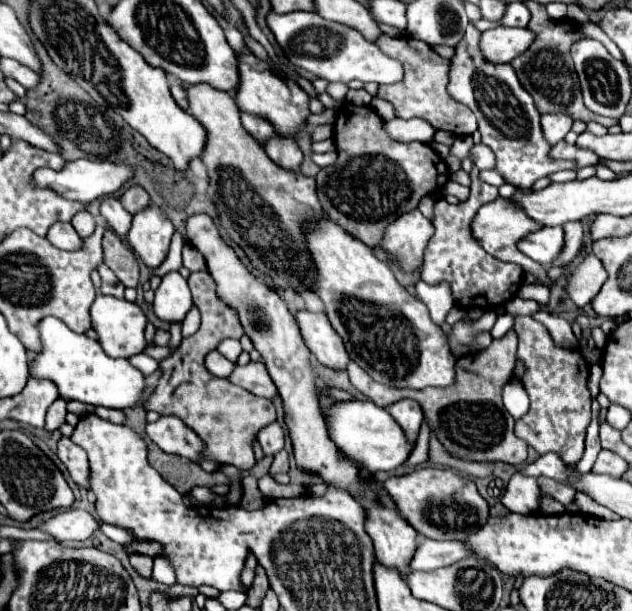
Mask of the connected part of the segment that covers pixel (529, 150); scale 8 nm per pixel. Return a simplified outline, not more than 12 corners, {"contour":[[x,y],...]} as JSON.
{"contour":[[470,24],[448,92],[478,116],[496,172],[530,190],[574,170],[552,160],[510,64],[480,58]]}

